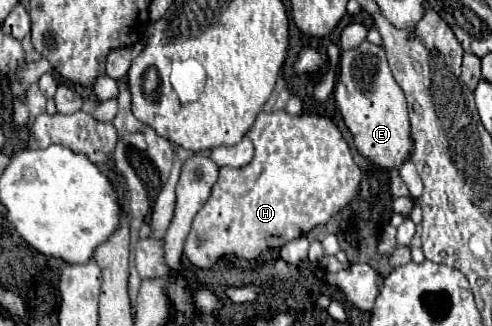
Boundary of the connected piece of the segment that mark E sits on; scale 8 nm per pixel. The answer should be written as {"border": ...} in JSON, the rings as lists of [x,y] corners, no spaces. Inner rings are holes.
{"border":[[[363,41],[355,49],[341,51],[339,59],[339,77],[335,83],[333,97],[341,109],[345,125],[353,133],[357,151],[369,159],[371,163],[391,171],[393,167],[401,167],[405,159],[409,159],[413,141],[409,137],[409,115],[407,103],[401,87],[395,83],[383,47]]]}

